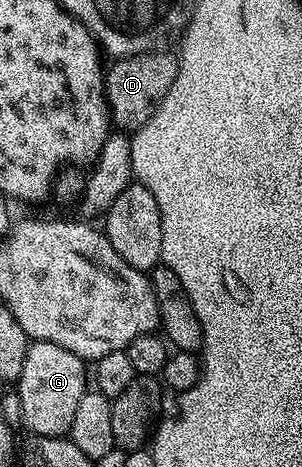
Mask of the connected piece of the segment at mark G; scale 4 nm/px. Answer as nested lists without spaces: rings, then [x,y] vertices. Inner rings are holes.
[[[52,341],[31,342],[27,348],[25,368],[17,382],[21,410],[24,411],[23,424],[28,434],[67,437],[73,427],[73,415],[88,391],[89,369],[83,358]]]

